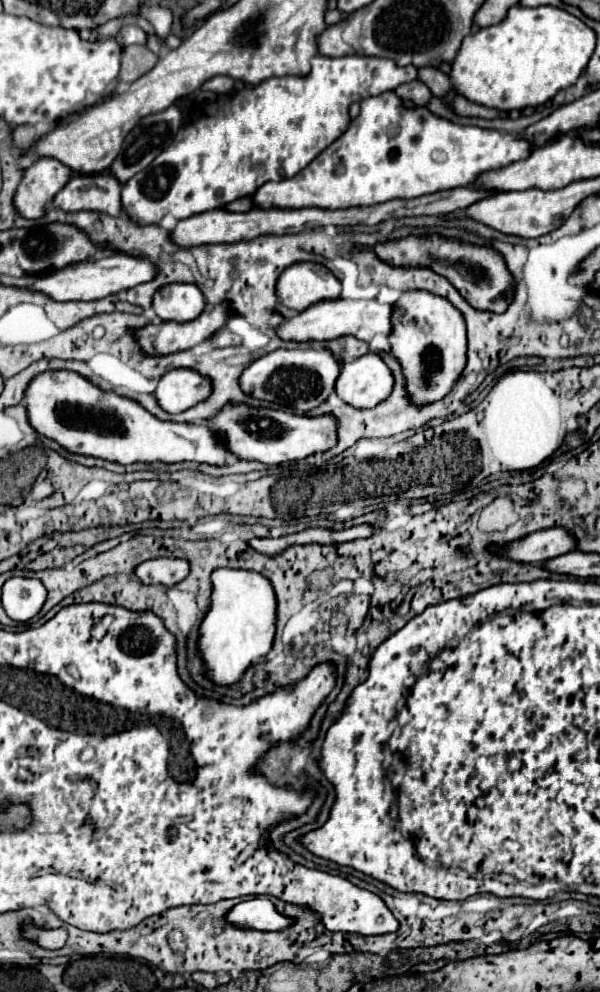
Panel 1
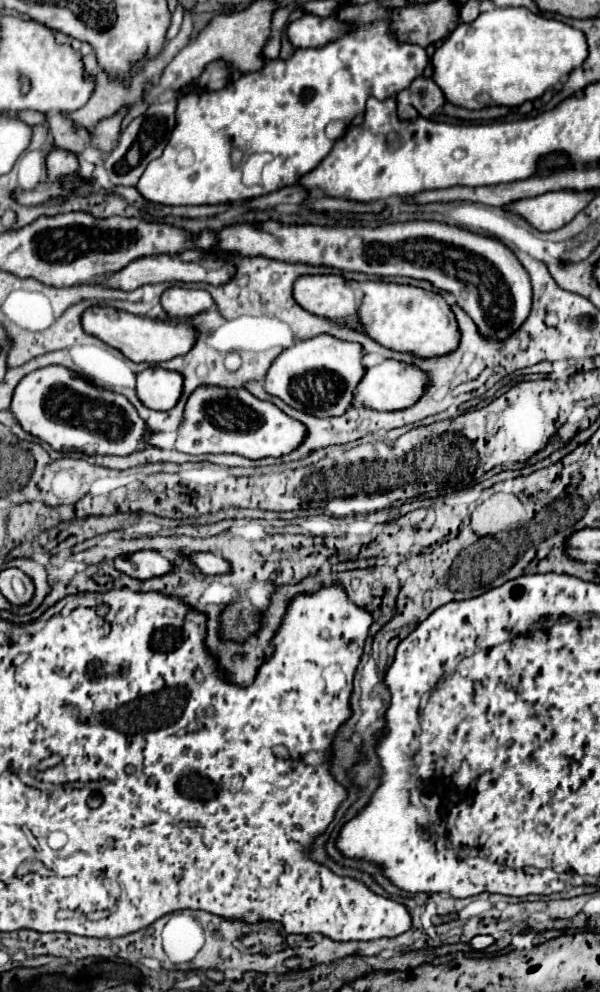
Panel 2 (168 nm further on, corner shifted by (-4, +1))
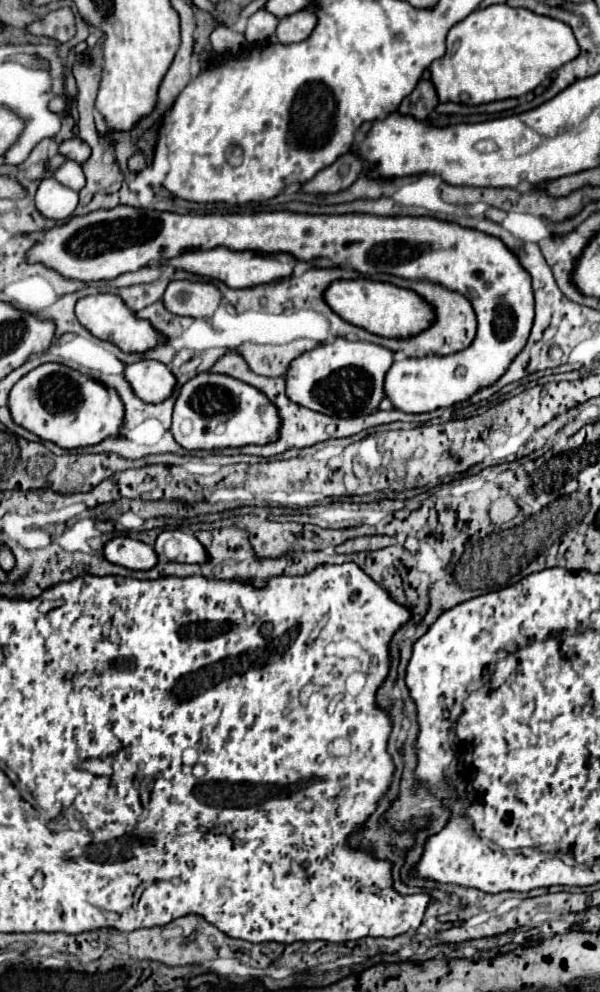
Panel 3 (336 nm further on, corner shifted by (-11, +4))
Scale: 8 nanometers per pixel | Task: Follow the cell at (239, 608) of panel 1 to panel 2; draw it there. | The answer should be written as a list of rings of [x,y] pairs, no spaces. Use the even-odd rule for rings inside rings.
[[[210,552],[206,554],[194,554],[192,562],[204,570],[204,574],[228,574],[228,570],[232,570],[232,566],[228,566],[228,562],[220,556],[214,556]]]

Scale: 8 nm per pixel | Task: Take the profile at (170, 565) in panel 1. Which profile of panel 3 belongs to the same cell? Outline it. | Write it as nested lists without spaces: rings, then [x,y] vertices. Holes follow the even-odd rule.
[[[115,537],[103,545],[103,555],[107,561],[115,565],[123,565],[133,571],[151,569],[157,563],[157,555],[151,545],[131,539],[131,537]]]

